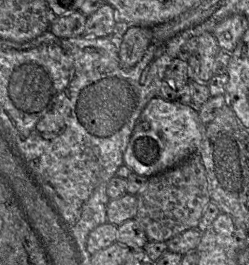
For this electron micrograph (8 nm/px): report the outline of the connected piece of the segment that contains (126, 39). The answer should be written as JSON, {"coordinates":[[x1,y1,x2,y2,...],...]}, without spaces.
{"coordinates":[[129,26,121,32,121,44,119,46,119,60,123,68,131,68,145,54,149,45,153,42,150,27]]}

